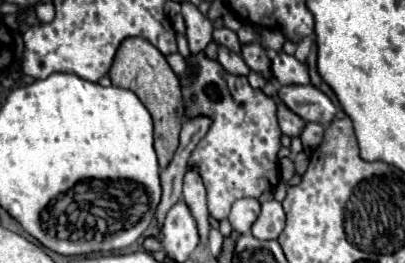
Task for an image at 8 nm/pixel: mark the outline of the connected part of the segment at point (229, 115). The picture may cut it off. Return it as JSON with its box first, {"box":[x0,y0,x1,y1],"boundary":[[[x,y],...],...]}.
{"box":[179,53,281,221],"boundary":[[[205,53],[189,55],[185,61],[187,73],[179,75],[185,117],[211,119],[211,127],[193,149],[187,169],[197,167],[207,189],[209,213],[213,219],[223,221],[233,201],[241,197],[259,197],[279,183],[277,153],[281,149],[281,129],[277,123],[277,101],[267,97],[261,89],[253,89],[247,77],[227,73],[219,61],[209,59]]]}

